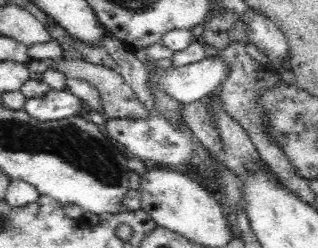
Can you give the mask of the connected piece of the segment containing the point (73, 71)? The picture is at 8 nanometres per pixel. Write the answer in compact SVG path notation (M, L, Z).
M53 58L45 59L49 69L59 71L65 75L66 79L75 78L79 80L85 80L95 87L101 94L101 105L103 105L102 115L106 119L135 119L137 118L151 118L151 112L147 111L141 101L137 99L135 92L129 85L125 83L122 75L116 72L115 69L106 68L106 66L99 64L91 64L85 60L66 60L65 58Z

